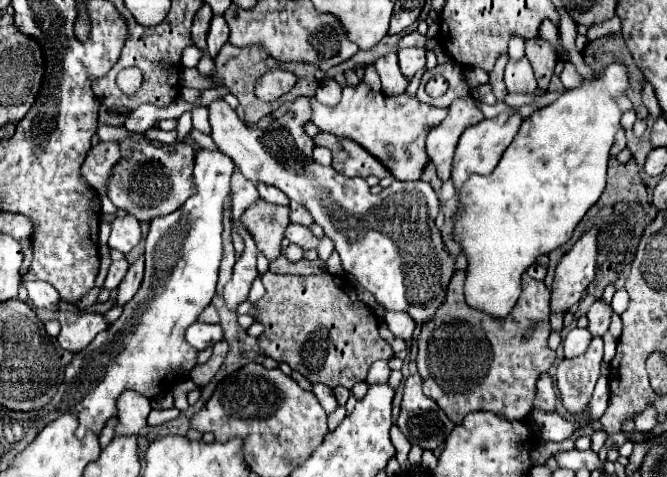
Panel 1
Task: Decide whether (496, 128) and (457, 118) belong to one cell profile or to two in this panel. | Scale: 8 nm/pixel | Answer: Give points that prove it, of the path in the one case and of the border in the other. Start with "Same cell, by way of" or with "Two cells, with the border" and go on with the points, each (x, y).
Two cells, with the border (451, 178), (454, 154), (460, 136), (466, 131), (466, 128), (482, 123), (482, 120), (485, 119)

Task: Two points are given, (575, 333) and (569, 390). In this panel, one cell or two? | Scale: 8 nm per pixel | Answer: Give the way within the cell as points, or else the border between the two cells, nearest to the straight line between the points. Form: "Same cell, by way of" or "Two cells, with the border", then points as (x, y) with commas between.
Two cells, with the border (565, 357), (567, 359), (577, 358), (584, 354), (593, 337)

